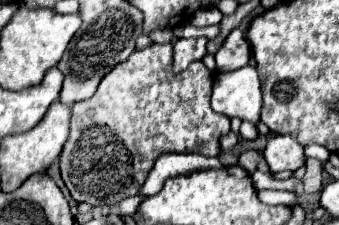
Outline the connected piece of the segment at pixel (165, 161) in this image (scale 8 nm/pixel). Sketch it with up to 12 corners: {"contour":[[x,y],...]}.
{"contour":[[162,154],[138,194],[152,196],[164,180],[222,168],[220,158]]}

